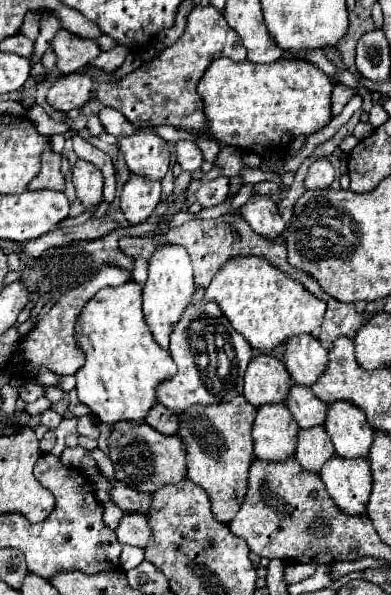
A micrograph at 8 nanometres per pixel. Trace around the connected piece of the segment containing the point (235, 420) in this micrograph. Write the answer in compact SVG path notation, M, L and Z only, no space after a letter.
M237 395L227 403L215 403L209 407L193 405L191 411L183 411L179 415L177 435L187 453L187 477L207 491L213 517L223 525L237 515L247 489L247 471L253 459L251 423L255 419L255 411L257 409L247 403L243 395Z

